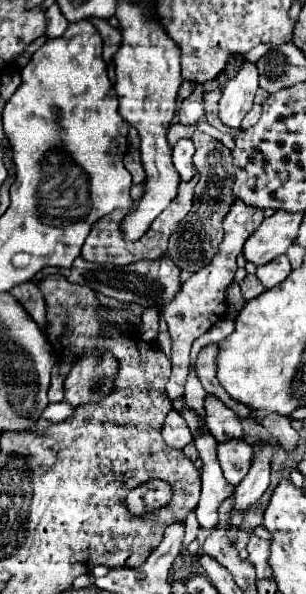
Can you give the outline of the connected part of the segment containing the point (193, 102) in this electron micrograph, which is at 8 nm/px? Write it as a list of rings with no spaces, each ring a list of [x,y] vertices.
[[[196,85],[194,93],[182,101],[178,117],[180,117],[180,123],[184,123],[184,125],[194,125],[200,119],[204,119],[204,101],[202,101],[202,87],[200,85]]]

